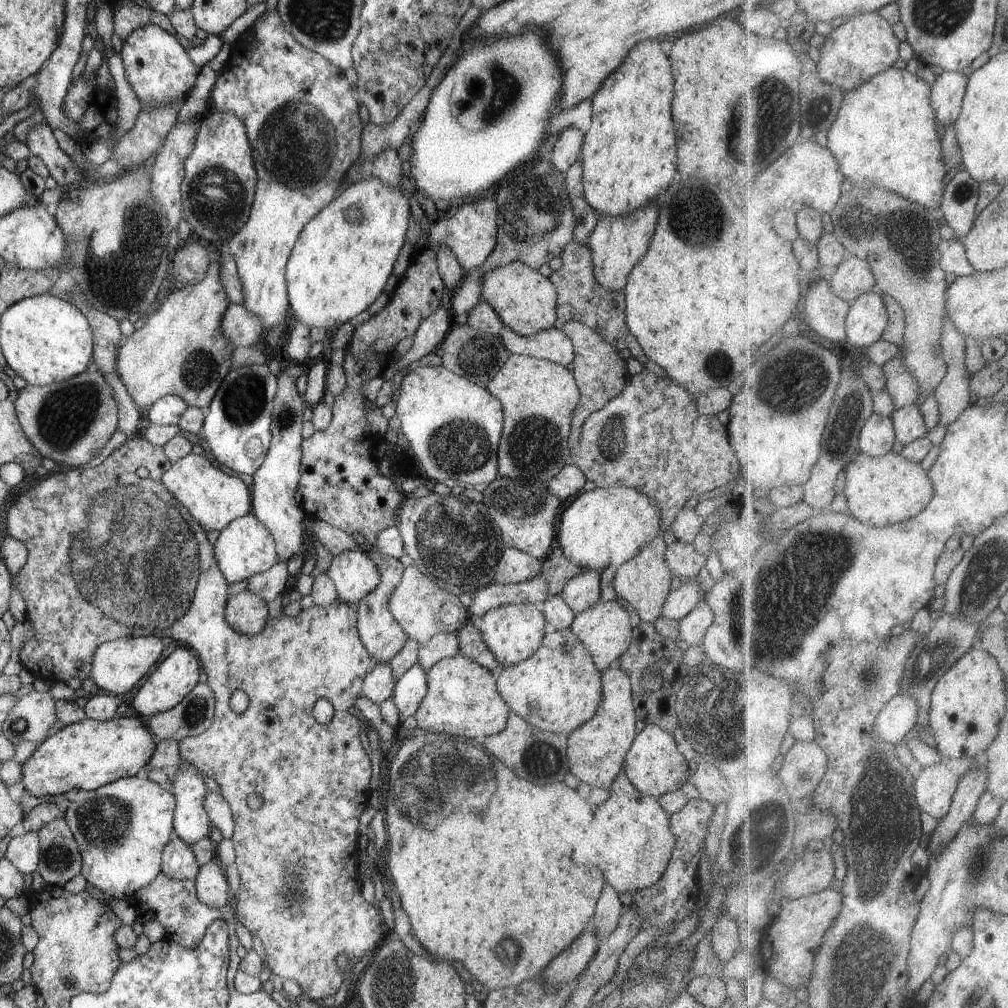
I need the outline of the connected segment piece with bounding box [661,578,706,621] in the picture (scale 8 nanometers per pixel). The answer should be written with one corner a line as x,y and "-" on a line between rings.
695,578
687,580
688,584
682,582
677,590
668,592
661,614
670,620
680,620
684,618
706,594
696,583

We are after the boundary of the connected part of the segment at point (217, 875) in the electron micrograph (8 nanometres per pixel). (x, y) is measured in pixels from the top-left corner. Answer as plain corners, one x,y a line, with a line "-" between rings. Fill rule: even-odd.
210,861
199,868
195,878
198,900
211,907
225,907
232,903
231,890
224,868
217,861

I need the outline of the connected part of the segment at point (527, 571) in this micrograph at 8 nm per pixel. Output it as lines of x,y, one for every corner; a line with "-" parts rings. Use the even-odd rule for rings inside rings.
505,548
501,554
494,582
518,584
533,579
541,572
543,561
518,549

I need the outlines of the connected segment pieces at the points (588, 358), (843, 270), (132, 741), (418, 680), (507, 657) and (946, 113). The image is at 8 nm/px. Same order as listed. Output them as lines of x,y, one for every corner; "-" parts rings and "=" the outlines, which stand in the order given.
568,321
560,329
574,345
575,359
572,361
574,368
571,373
574,375
580,392
580,399
572,415
571,433
568,439
572,448
578,442
583,422
623,391
629,374
625,360
620,358
620,352
594,329
578,321
=
852,254
840,268
830,272
829,279
836,294
851,303
856,302
864,293
879,289
879,279
871,263
=
138,716
107,721
84,719
66,725
46,738
21,765
22,786
33,797
66,794
70,790
93,791
122,777
141,775
156,744
146,721
=
416,663
396,682
391,696
401,720
414,716
427,693
427,672
=
522,603
490,609
477,625
490,652
497,658
498,664
506,668
526,660
540,648
546,633
545,624
545,616
534,603
=
945,71
933,87
933,106
943,131
954,127
962,116
970,77
962,71

